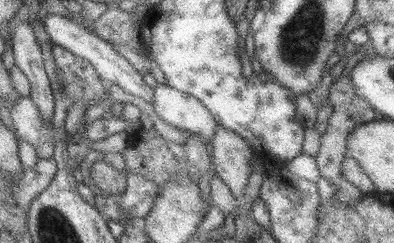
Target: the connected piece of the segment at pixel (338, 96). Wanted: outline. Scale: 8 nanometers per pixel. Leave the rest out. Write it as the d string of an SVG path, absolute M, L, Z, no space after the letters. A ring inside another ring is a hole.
M350 74L347 76L338 75L336 80L330 85L326 98L326 102L330 103L333 109L332 114L328 116L328 125L322 135L320 146L315 156L316 166L319 170L319 176L326 178L336 186L336 192L332 197L339 202L339 205L353 205L364 196L364 193L346 181L340 173L340 163L344 157L348 156L346 138L348 138L348 134L350 134L356 126L375 121L374 116L376 116L377 113L368 102L356 94Z

